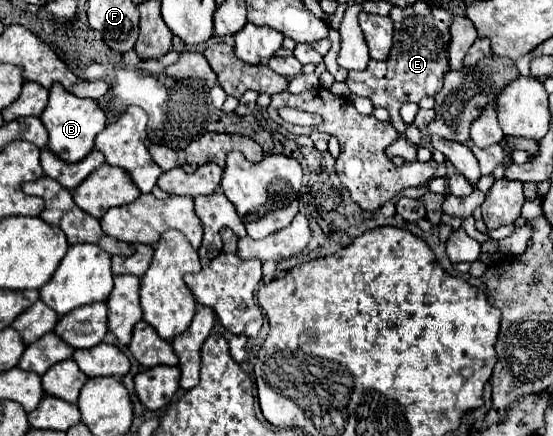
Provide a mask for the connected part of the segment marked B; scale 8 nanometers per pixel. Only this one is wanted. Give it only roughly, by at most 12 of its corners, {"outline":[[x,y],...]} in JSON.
{"outline":[[49,89],[47,149],[67,163],[93,151],[107,125],[93,99]]}

